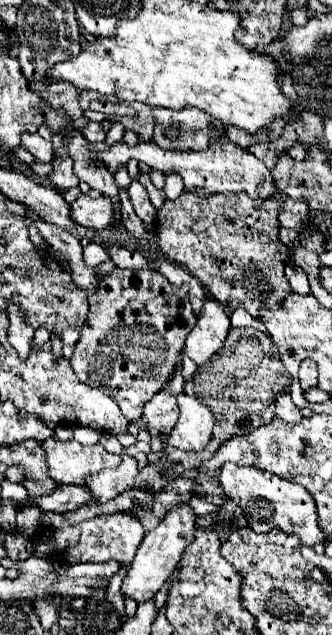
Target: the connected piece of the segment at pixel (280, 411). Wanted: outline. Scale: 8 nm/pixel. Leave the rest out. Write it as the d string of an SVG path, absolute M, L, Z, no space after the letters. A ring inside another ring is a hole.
M280 395L280 397L276 399L276 417L284 419L284 421L288 421L288 423L296 423L296 421L302 419L300 409L292 403L290 395Z

